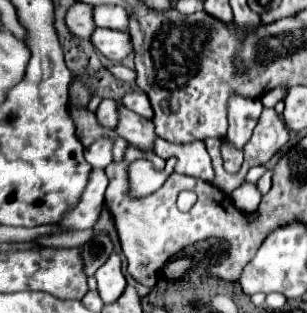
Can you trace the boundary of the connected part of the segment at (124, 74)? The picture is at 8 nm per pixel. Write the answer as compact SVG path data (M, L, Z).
M116 64L116 66L110 66L108 70L110 70L118 80L122 80L122 82L132 82L132 80L136 80L136 72L130 70L130 68L126 68L126 66Z

